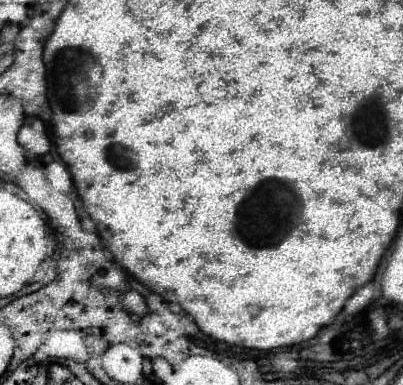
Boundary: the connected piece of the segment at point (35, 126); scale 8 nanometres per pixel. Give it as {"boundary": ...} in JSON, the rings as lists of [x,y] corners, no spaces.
{"boundary":[[[34,116],[24,118],[24,124],[18,132],[18,144],[32,156],[42,156],[48,152],[50,144],[46,140],[44,126],[38,118],[34,118]]]}

